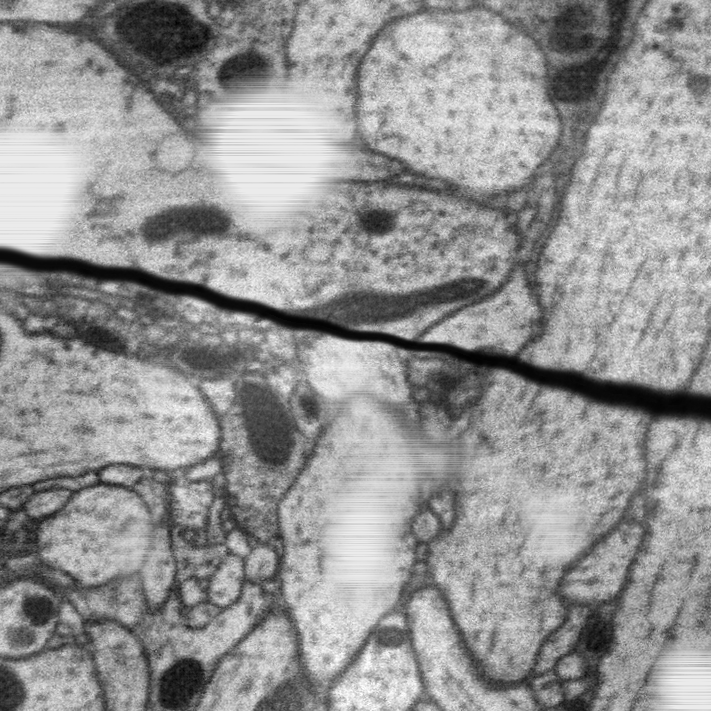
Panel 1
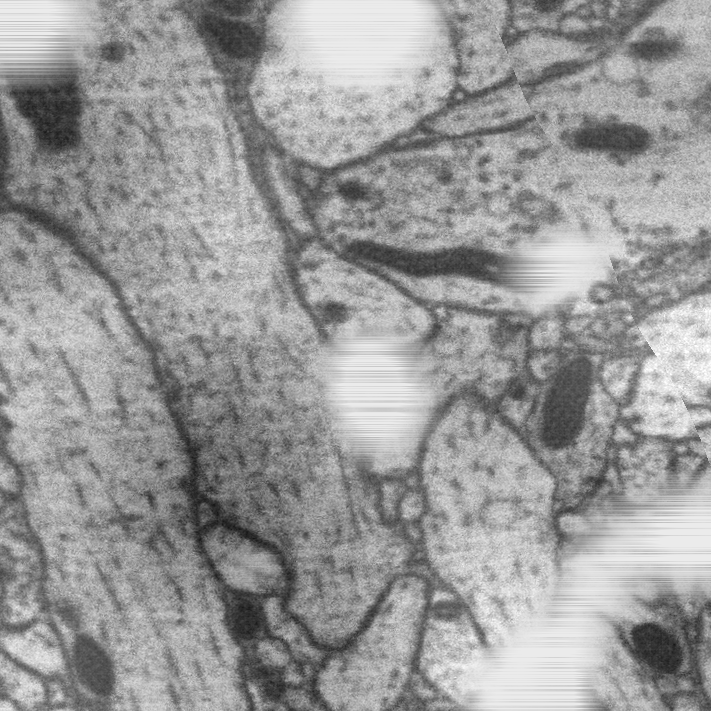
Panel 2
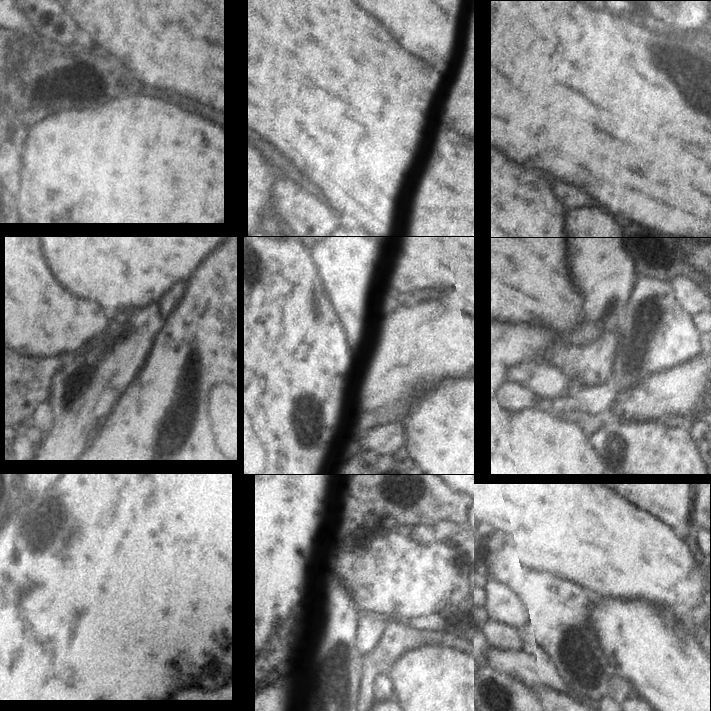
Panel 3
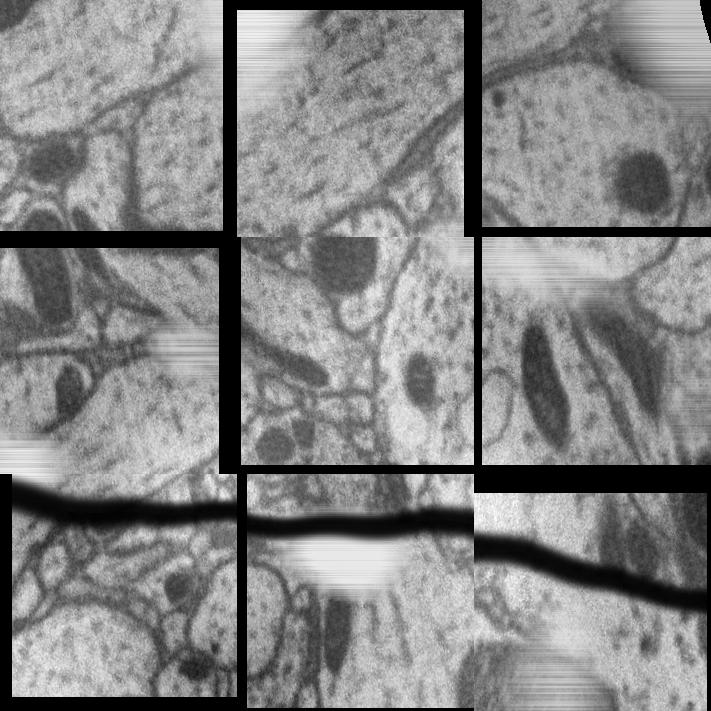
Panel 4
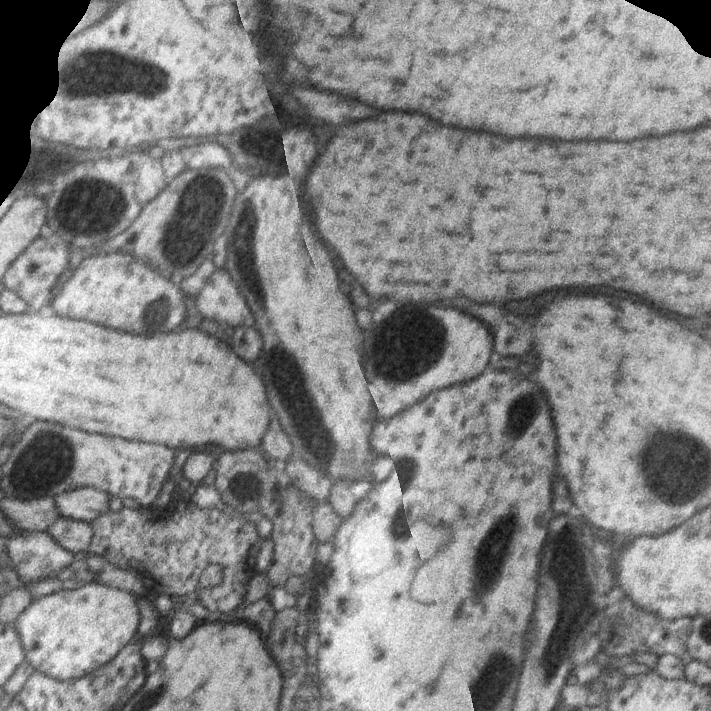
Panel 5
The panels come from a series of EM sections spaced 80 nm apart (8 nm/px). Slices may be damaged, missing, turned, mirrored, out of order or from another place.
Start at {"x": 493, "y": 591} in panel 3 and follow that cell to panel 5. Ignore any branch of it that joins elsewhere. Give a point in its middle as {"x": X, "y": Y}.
{"x": 86, "y": 504}

